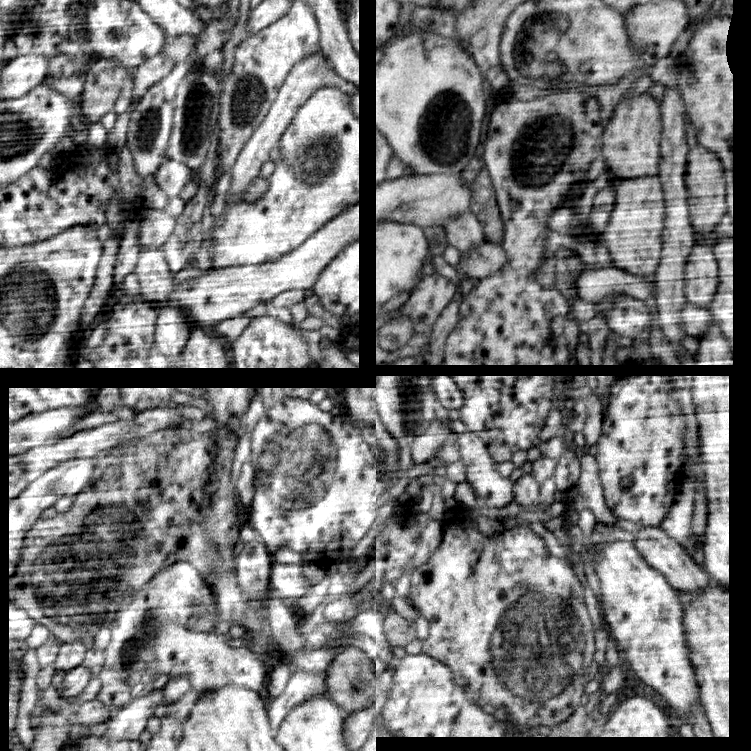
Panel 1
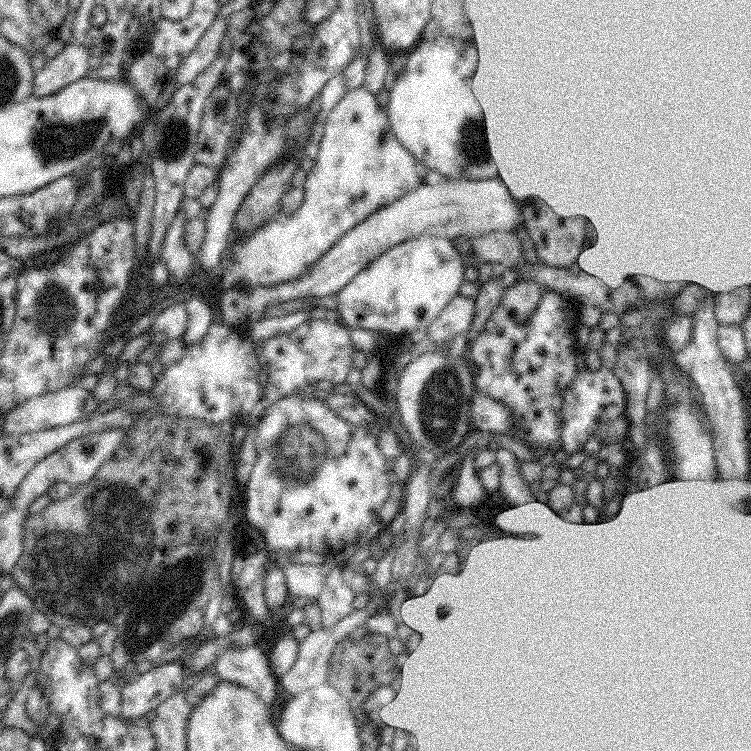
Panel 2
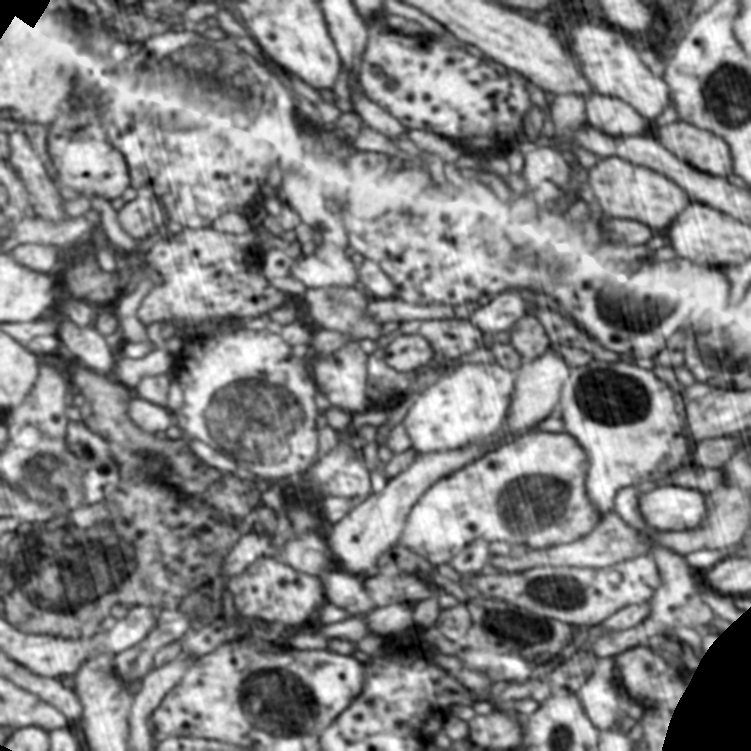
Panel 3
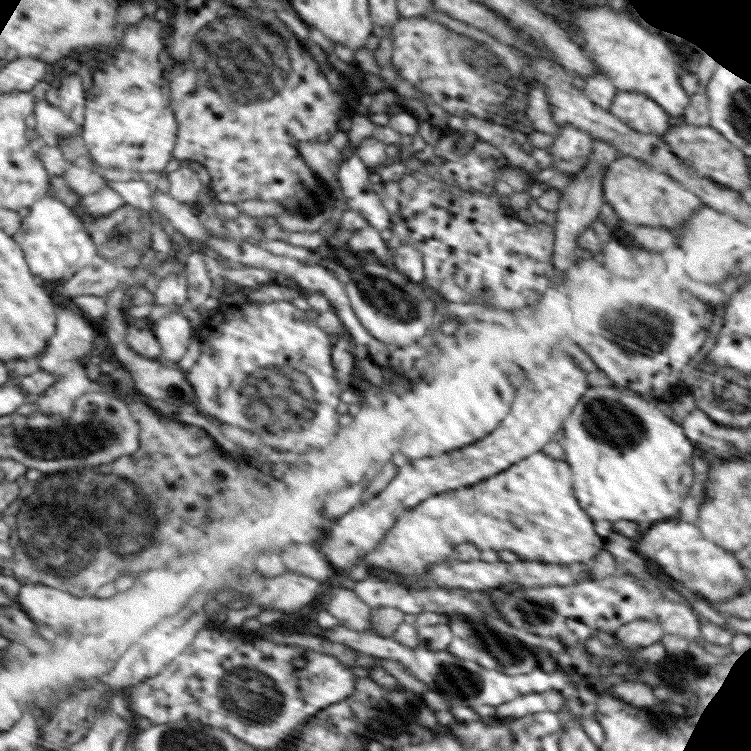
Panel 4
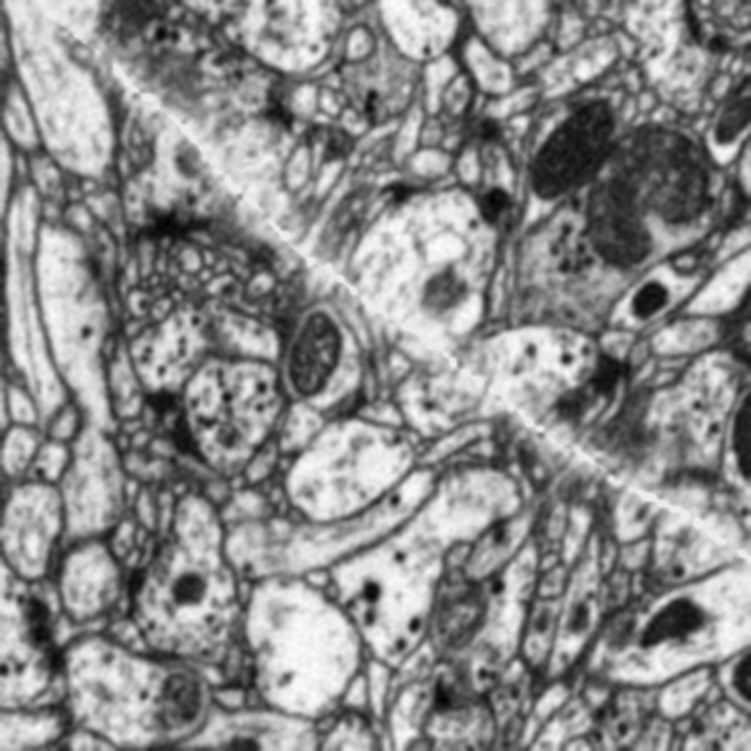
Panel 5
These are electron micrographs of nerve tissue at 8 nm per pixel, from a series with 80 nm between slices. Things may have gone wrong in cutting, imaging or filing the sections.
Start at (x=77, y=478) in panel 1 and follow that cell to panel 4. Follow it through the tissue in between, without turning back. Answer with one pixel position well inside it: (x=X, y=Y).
(x=63, y=611)

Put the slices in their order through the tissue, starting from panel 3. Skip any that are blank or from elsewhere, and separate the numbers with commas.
3, 1, 4, 2, 5

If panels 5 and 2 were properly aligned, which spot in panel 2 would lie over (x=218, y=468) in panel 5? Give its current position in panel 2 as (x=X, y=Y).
(x=539, y=287)

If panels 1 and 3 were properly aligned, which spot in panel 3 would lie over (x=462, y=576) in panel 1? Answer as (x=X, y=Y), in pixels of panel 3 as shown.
(x=216, y=179)

